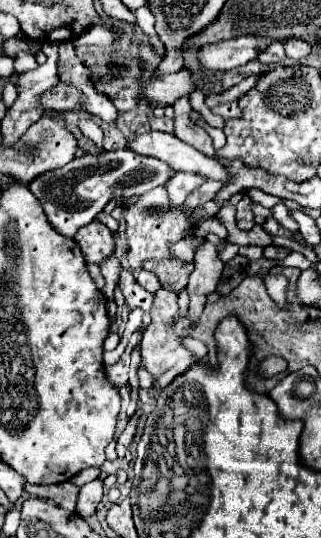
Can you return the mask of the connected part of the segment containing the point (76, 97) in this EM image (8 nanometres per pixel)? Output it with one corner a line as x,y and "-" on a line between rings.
61,42
59,44
59,74
61,74
61,82
53,88
55,92
47,94
43,100
43,106
47,112
55,110
55,112
67,112
67,110
79,110
79,104
85,106
85,110
105,122
115,122
117,118
117,110
113,106
113,102
107,96
101,96
101,92
97,92
97,88
93,88
91,80
89,80
89,72
85,68
85,64
81,62
81,58
75,54
75,48
71,42

